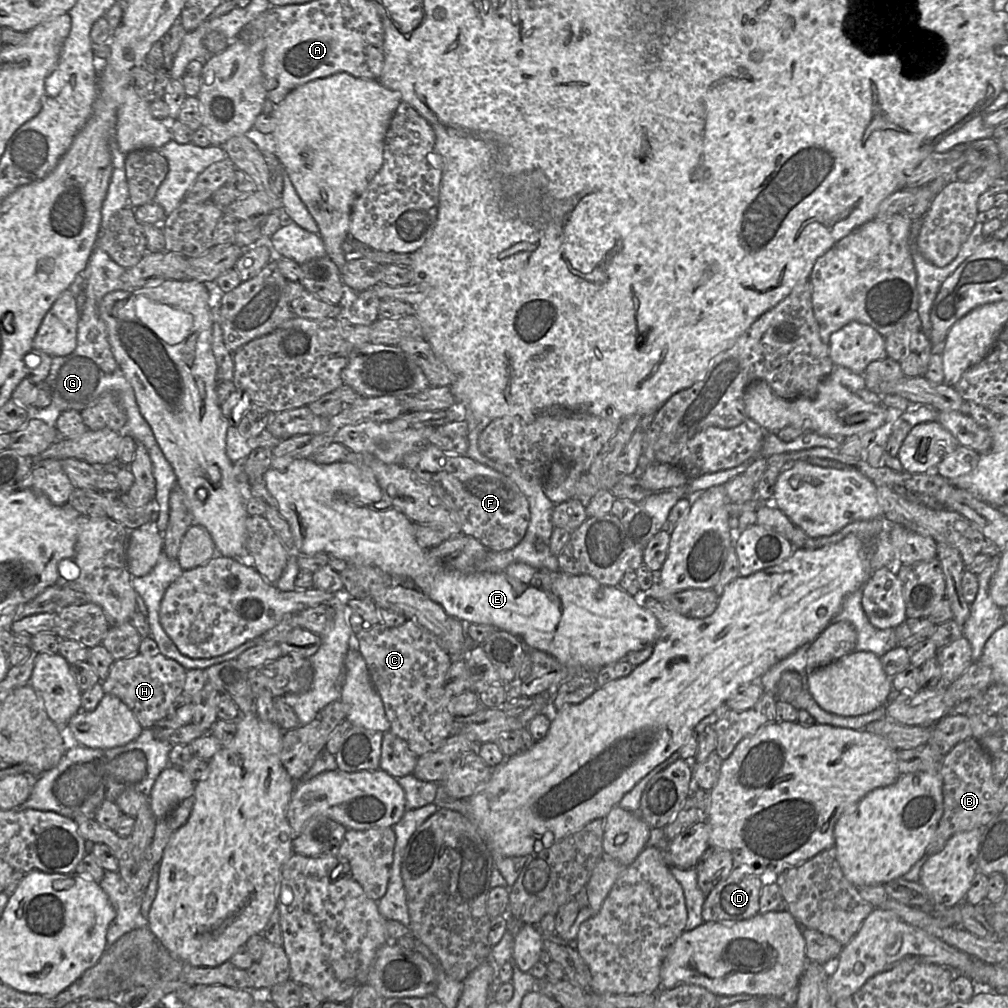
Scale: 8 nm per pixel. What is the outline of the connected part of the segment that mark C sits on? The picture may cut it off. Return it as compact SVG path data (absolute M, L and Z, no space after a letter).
M406 620L397 627L376 624L356 633L354 647L363 656L373 685L380 695L390 731L405 740L418 757L438 749L454 733L454 720L449 713L448 704L453 696L446 693L445 675L452 664L452 657L437 643L433 635L412 620Z

